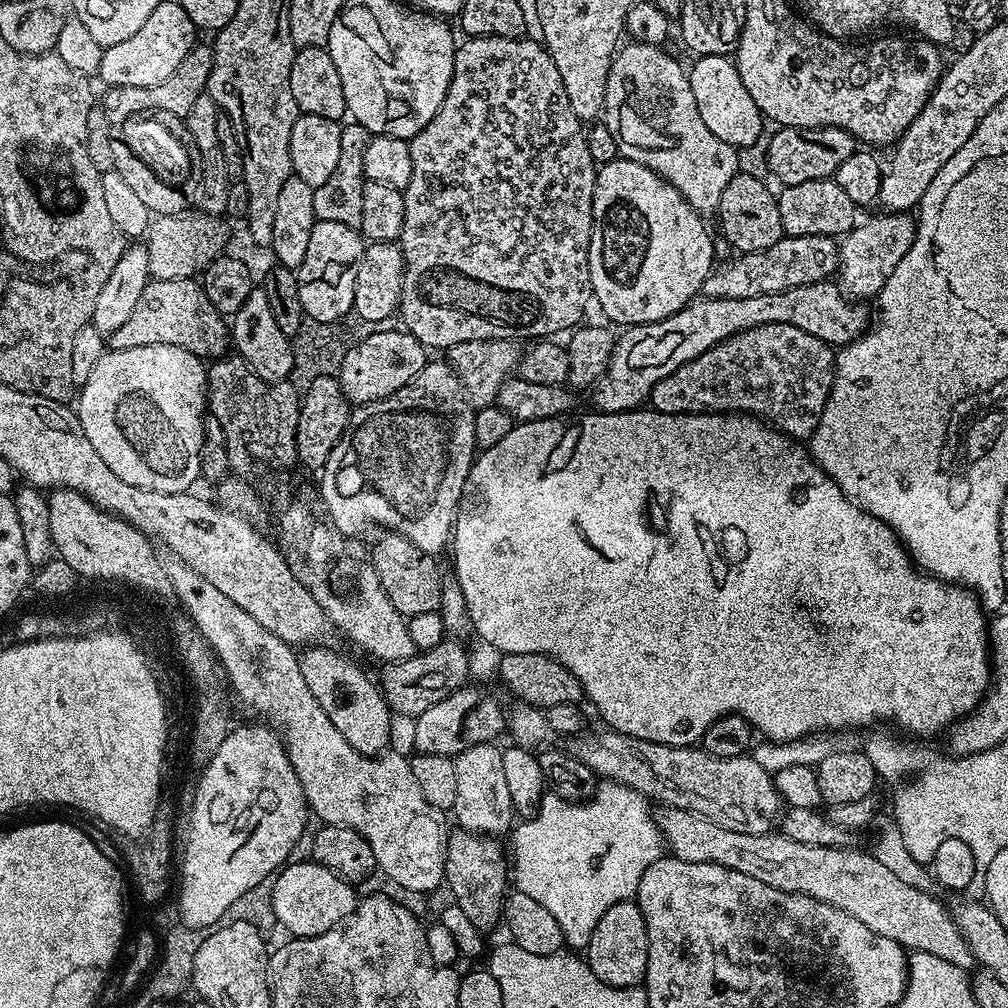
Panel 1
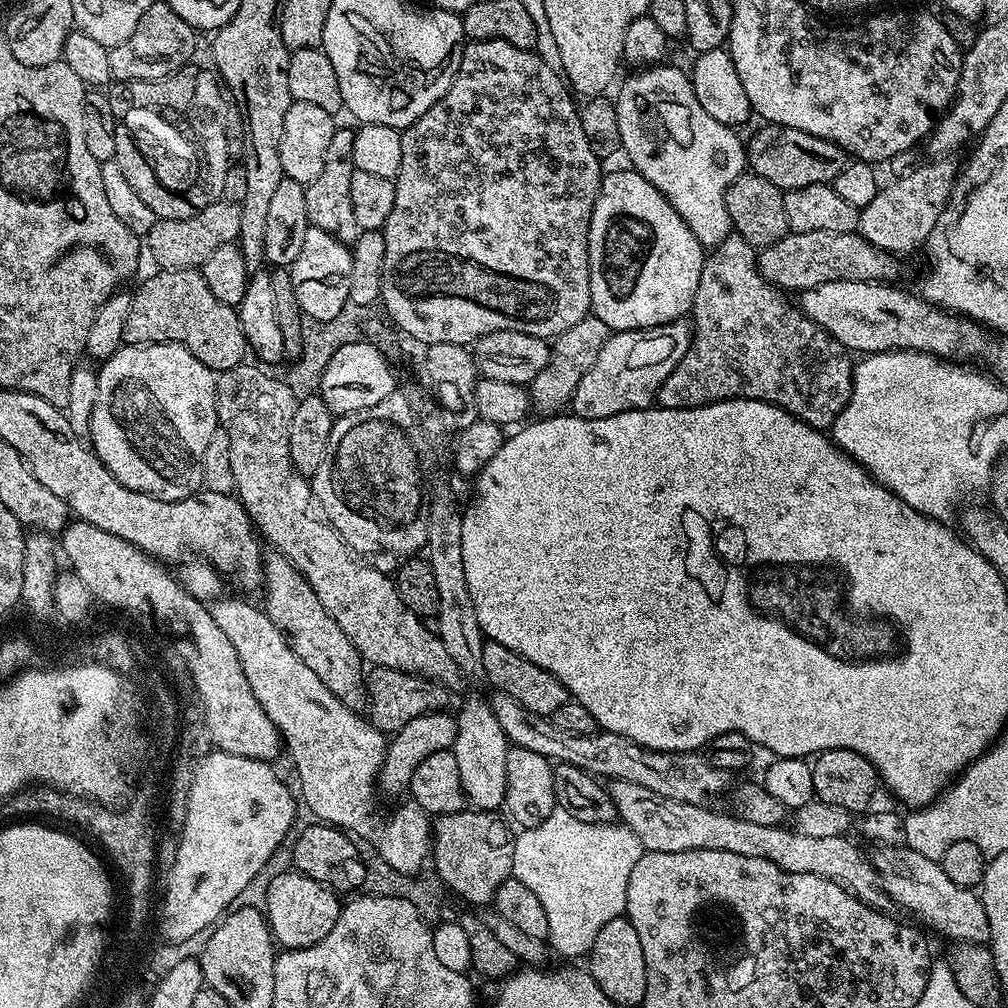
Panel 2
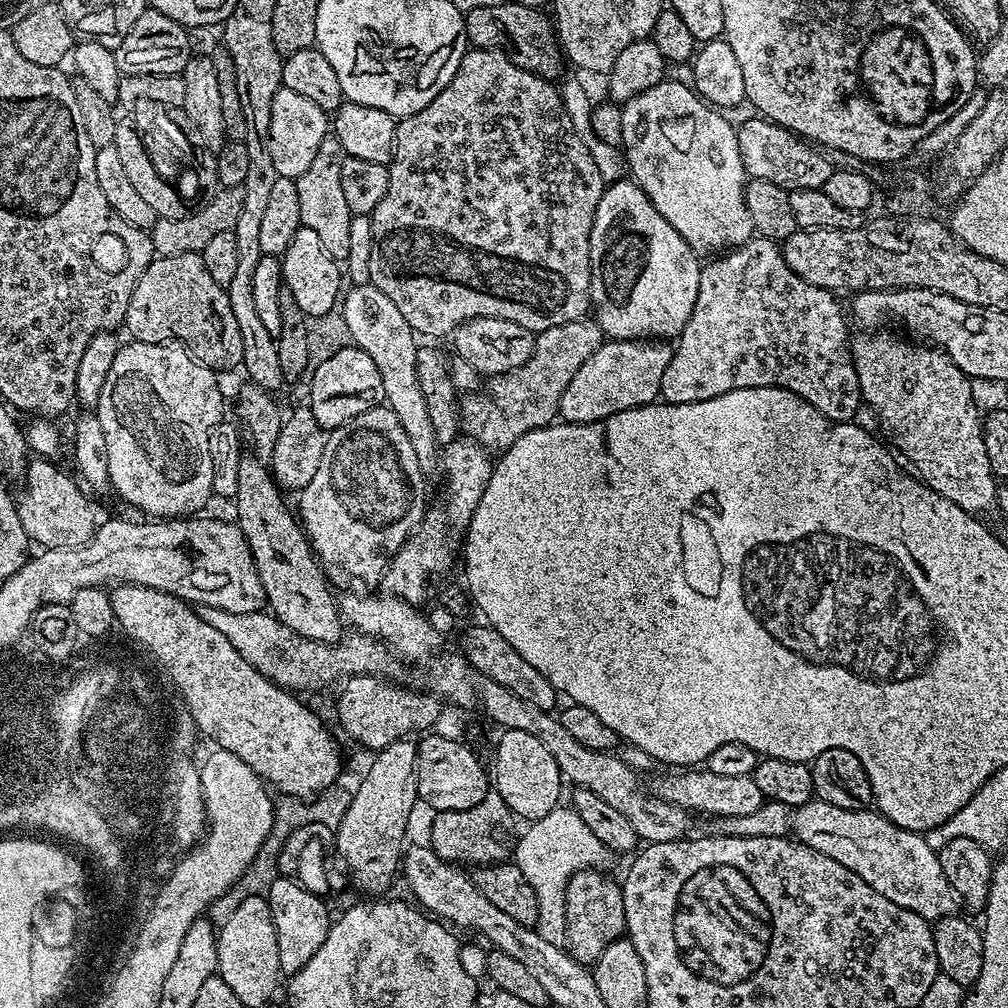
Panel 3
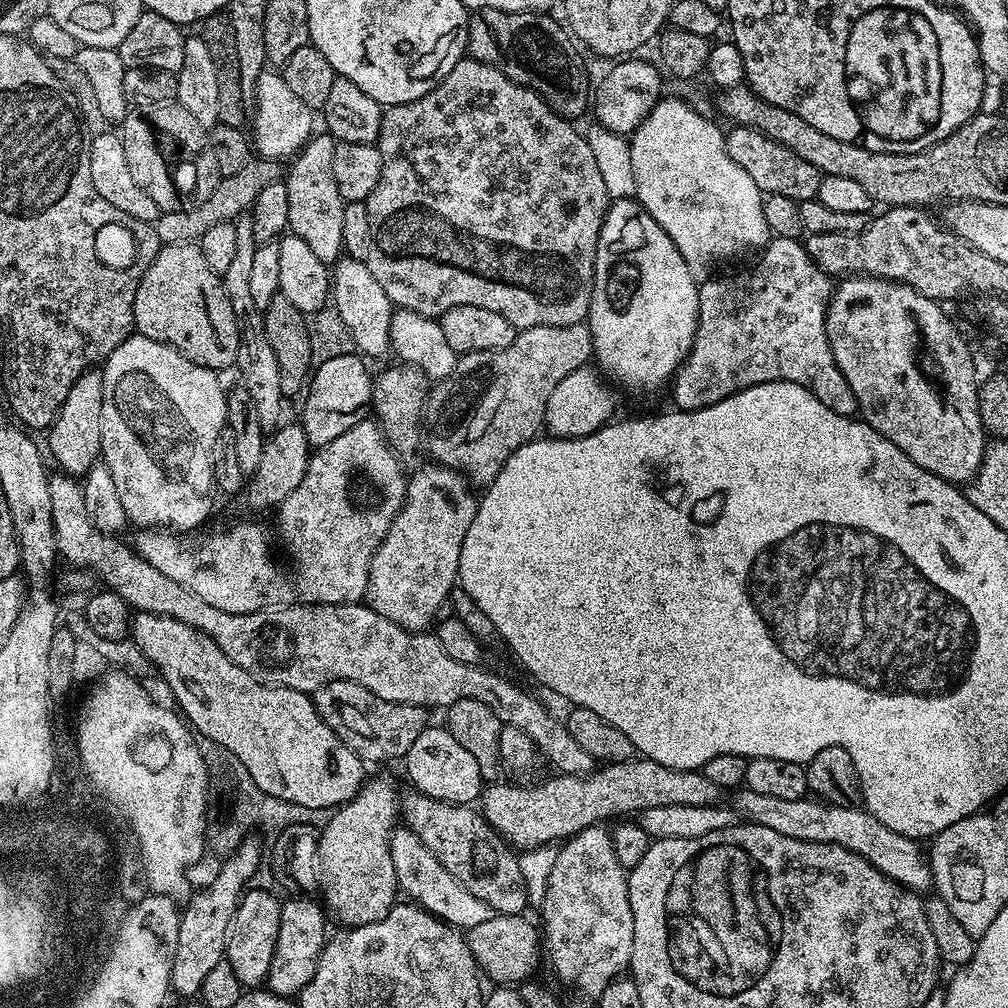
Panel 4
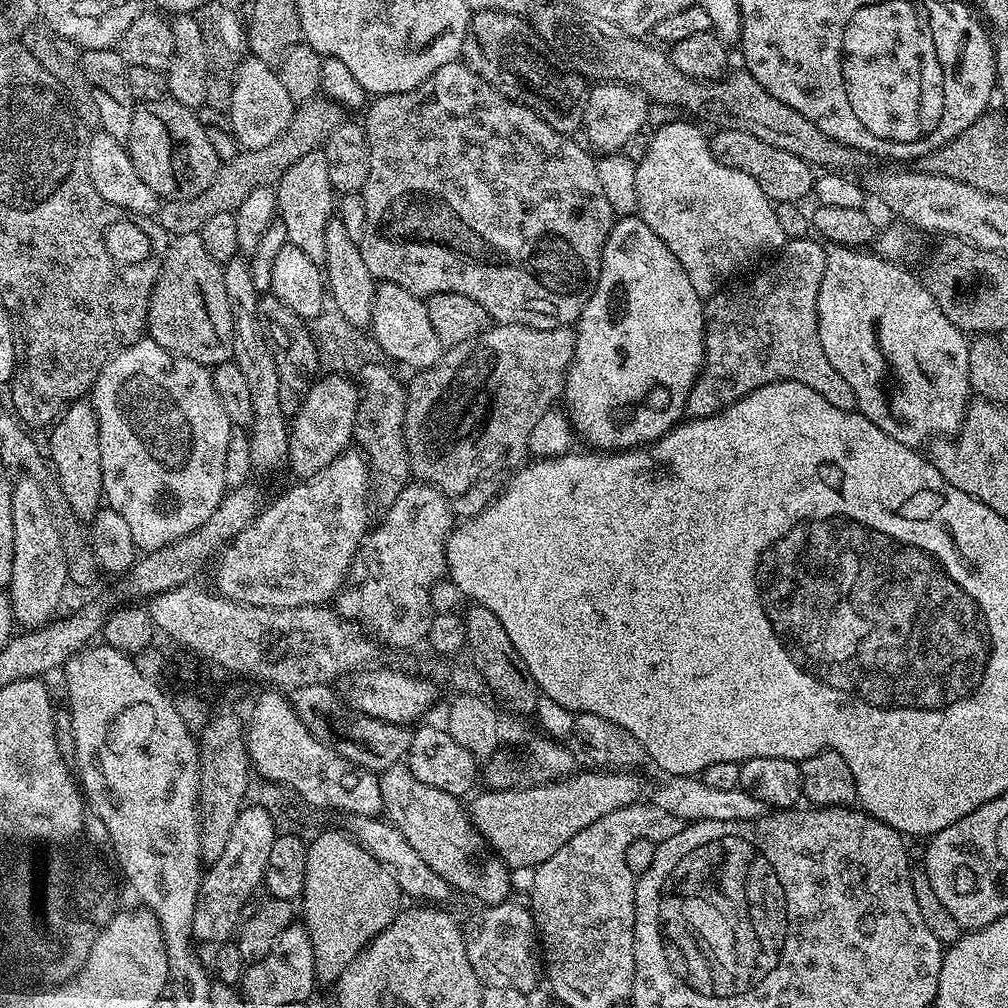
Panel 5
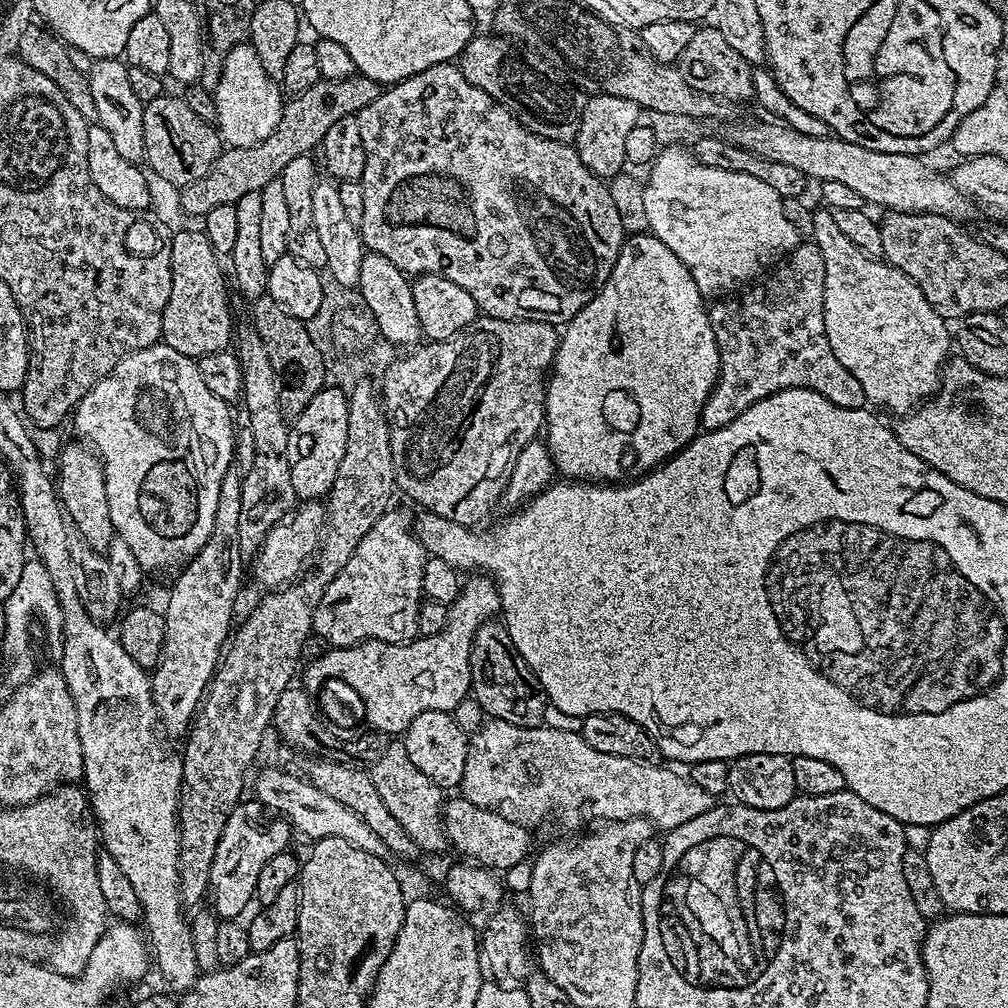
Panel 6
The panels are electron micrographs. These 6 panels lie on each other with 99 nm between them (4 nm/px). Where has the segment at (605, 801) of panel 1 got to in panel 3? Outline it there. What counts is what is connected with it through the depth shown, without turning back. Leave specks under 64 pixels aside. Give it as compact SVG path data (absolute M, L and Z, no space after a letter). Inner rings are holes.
M557 806L540 820L531 821L514 844L514 863L526 874L526 882L538 894L538 922L535 930L545 942L559 948L566 944L566 888L570 878L581 870L596 870L610 859L610 853L582 822L579 811L567 812Z

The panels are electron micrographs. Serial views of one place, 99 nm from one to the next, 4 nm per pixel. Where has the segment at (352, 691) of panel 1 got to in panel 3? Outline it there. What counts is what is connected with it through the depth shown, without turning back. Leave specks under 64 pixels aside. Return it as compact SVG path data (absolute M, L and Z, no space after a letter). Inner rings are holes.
M248 454L238 462L238 494L234 498L236 504L235 523L240 525L242 534L250 546L250 554L254 558L254 566L258 570L258 578L262 578L262 590L267 607L271 615L280 620L290 630L294 630L302 638L317 640L323 644L334 644L341 639L340 622L342 615L338 607L337 597L332 597L328 589L328 580L325 569L316 558L312 545L309 544L307 535L298 523L297 517L284 505L281 489L273 480L269 469L263 459Z

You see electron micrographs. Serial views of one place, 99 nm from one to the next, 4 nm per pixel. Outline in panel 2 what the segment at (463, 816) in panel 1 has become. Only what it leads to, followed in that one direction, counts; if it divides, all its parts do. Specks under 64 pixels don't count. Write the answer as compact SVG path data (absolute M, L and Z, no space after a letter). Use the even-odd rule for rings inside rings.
M469 695L463 705L464 720L456 716L456 740L450 751L458 758L467 803L473 809L496 810L505 803L507 794L506 760L510 745L487 699L474 695Z

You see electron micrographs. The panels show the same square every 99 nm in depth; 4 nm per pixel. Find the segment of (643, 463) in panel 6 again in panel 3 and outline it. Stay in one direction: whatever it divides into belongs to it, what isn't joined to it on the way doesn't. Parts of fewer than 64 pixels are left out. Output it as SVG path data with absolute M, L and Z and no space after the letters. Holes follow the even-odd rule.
M628 178L609 183L598 202L590 234L591 307L605 337L613 340L679 337L694 310L694 298L698 298L702 264L696 260L697 253L654 210L639 186Z

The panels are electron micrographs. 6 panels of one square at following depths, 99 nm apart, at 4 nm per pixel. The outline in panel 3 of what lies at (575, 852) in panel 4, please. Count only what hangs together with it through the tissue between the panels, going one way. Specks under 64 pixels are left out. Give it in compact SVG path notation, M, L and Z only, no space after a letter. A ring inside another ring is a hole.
M581 870L570 878L566 888L566 947L575 960L591 966L610 942L625 935L624 893L621 885L607 880L600 870Z

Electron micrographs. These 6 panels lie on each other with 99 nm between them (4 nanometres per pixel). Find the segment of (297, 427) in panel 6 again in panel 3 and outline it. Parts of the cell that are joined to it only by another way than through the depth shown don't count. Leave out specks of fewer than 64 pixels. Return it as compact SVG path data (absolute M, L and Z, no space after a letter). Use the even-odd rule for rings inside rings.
M349 346L338 350L338 354L326 358L326 362L315 365L311 369L310 380L311 376L307 403L318 420L318 426L325 430L342 426L350 422L350 418L358 418L358 414L384 404L382 374L378 374L378 366L374 366L370 354L361 348Z

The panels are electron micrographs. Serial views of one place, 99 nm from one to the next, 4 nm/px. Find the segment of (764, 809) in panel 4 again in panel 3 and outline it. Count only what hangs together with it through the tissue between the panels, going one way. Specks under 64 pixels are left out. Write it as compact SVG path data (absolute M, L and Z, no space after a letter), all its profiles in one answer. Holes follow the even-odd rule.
M813 798L793 811L791 835L810 850L842 862L866 886L874 886L882 898L914 910L926 921L935 922L957 911L958 897L942 870L939 851L931 848L921 833L894 826L875 810L842 810L842 806L830 806L830 802Z

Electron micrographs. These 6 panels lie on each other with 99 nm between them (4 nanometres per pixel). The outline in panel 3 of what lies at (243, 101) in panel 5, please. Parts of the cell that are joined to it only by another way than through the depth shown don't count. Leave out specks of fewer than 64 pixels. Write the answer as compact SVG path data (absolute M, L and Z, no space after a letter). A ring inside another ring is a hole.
M281 86L274 94L274 102L270 102L270 134L268 135L270 162L274 162L276 175L295 180L297 176L306 174L307 167L318 151L318 145L324 136L329 135L329 132L329 113L314 106L310 98L302 98L302 94Z

